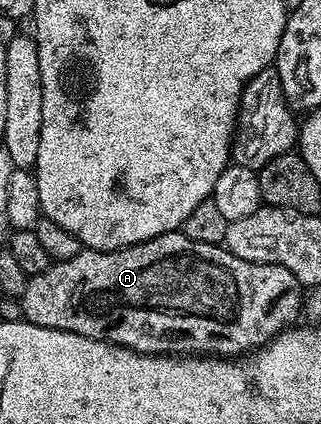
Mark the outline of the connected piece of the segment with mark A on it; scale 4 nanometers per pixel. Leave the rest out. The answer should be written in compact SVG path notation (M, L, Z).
M180 231L165 233L159 237L153 237L123 249L113 249L107 253L103 249L88 249L84 247L79 253L72 255L72 259L55 261L48 267L48 271L31 277L28 287L20 300L24 307L25 320L31 321L33 325L39 325L40 327L48 327L56 331L68 331L76 335L91 337L97 341L107 341L109 345L119 345L137 353L209 355L227 359L237 359L261 349L273 337L277 337L285 329L291 328L299 320L297 317L301 318L304 313L304 287L298 282L296 275L292 275L292 271L288 271L288 267L269 265L268 263L252 263L248 259L240 259L236 255L232 255L222 245L196 243L196 239L188 239Z

